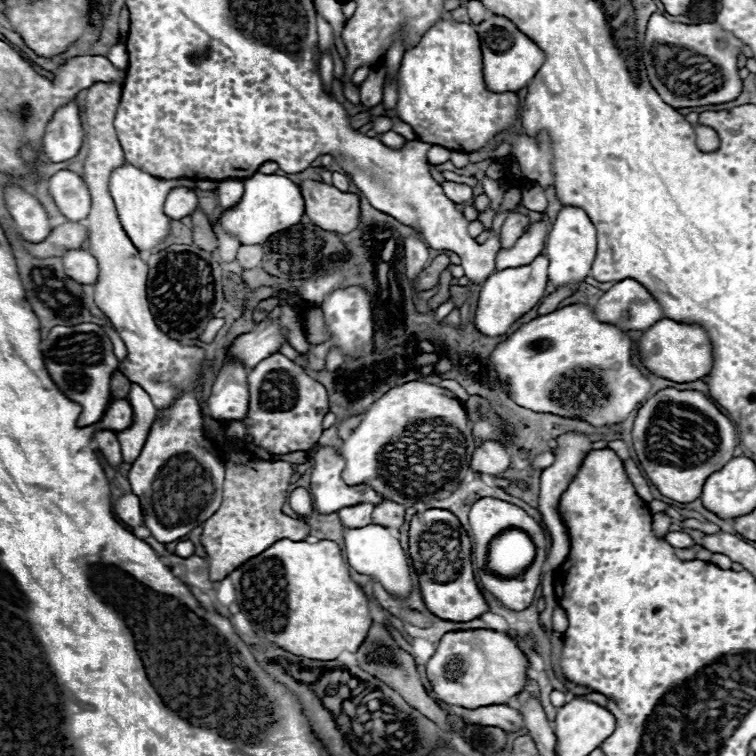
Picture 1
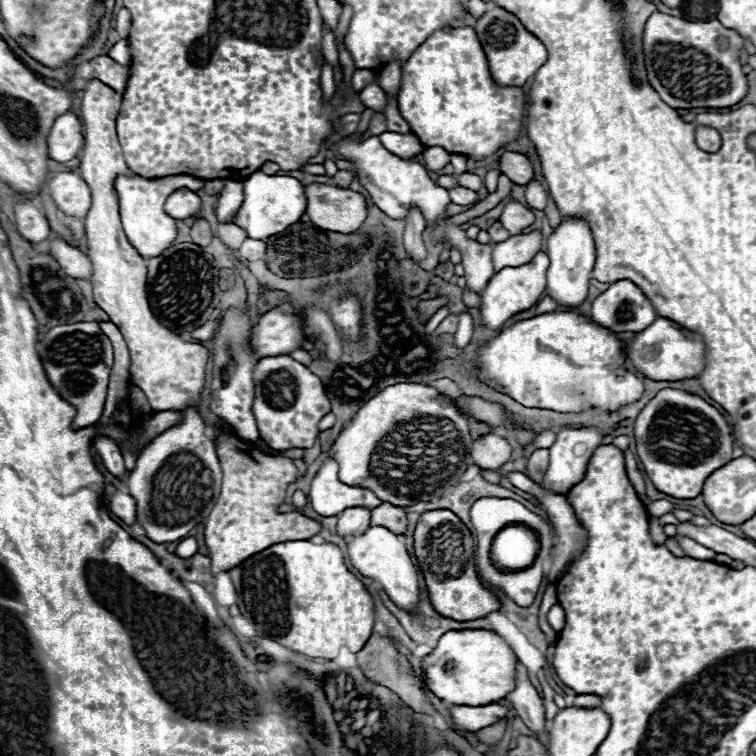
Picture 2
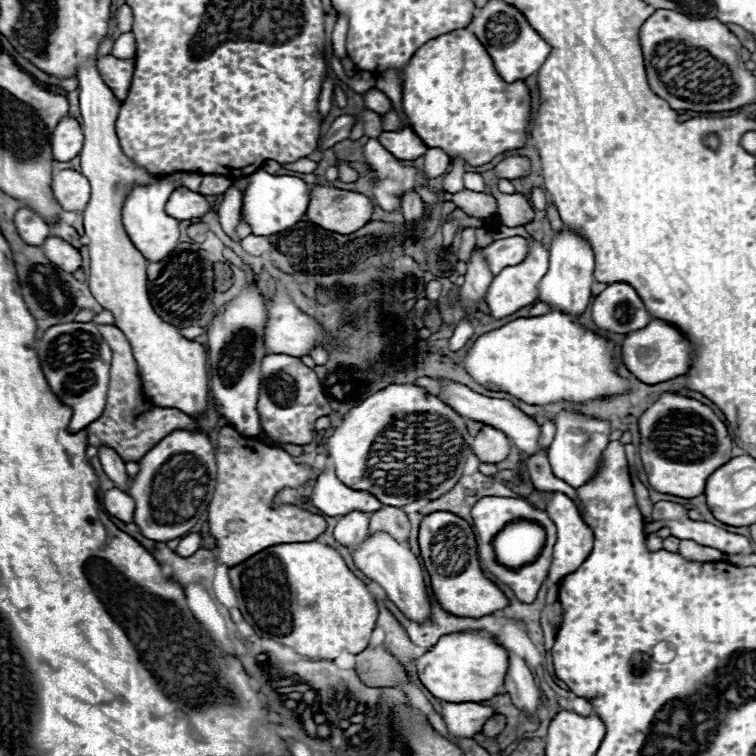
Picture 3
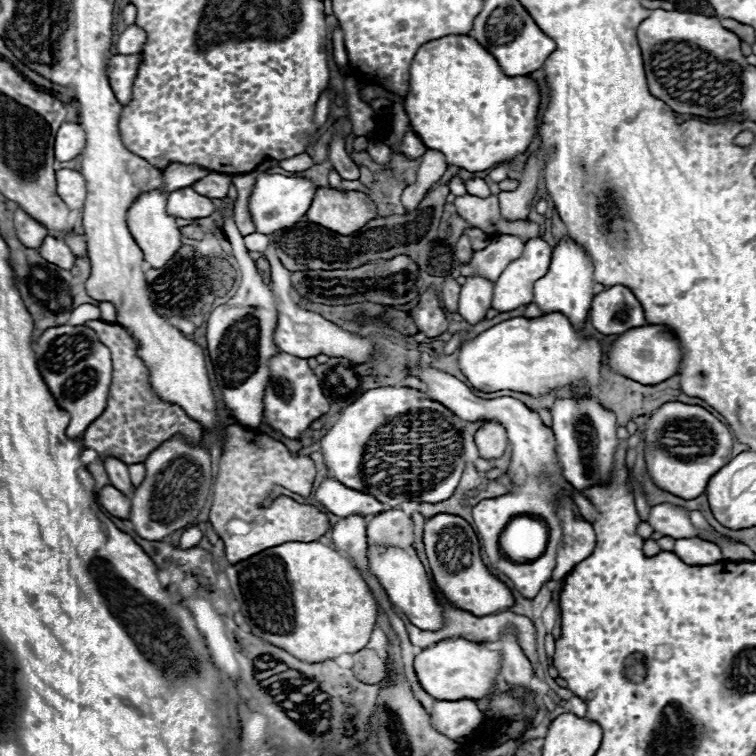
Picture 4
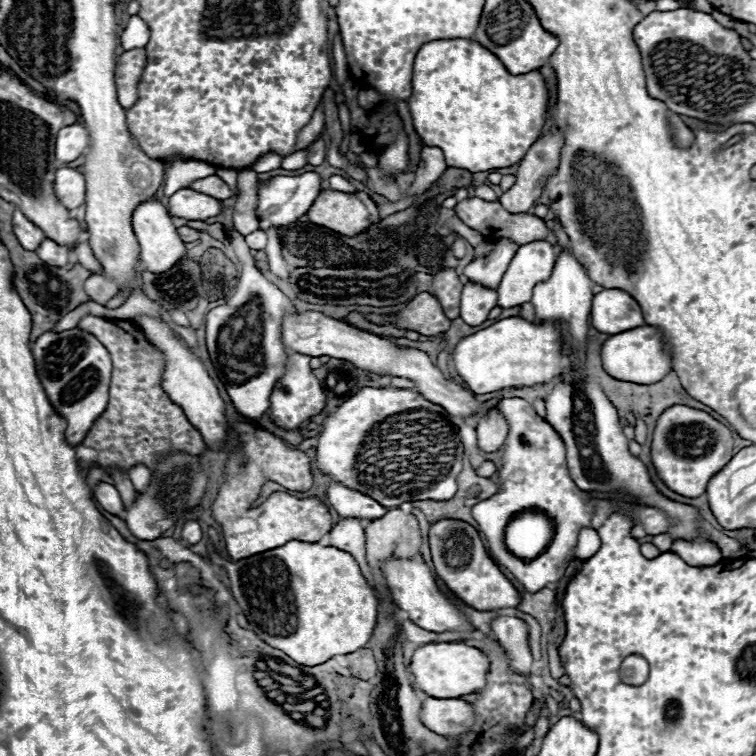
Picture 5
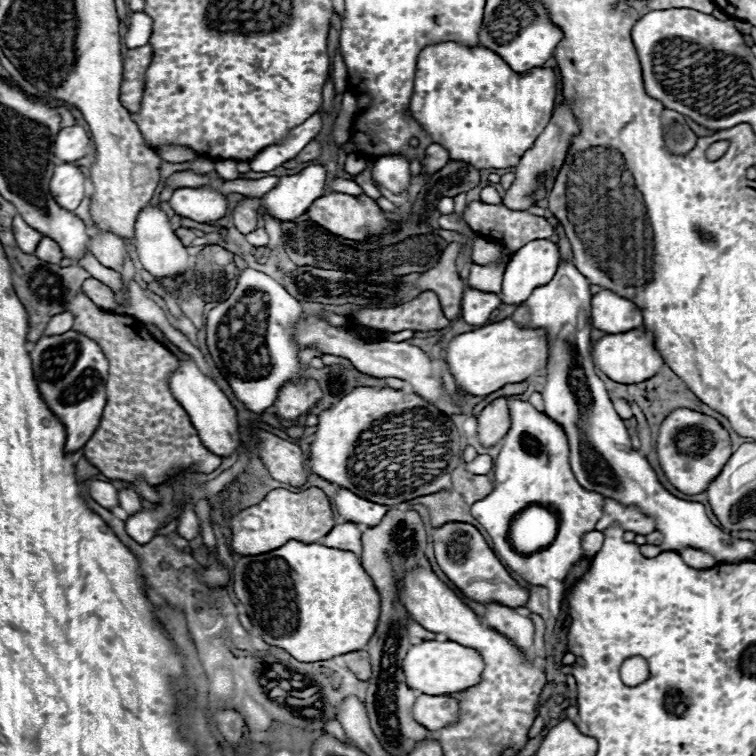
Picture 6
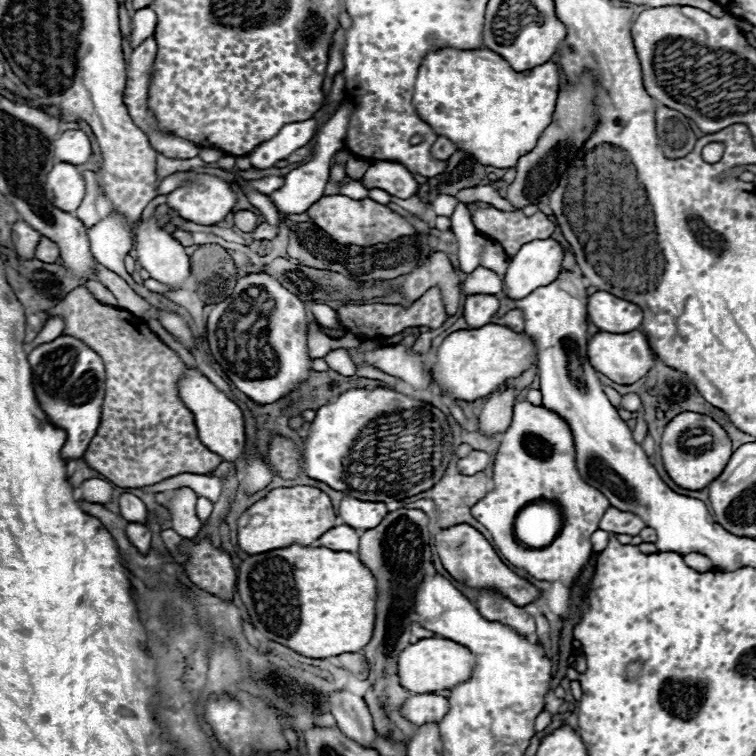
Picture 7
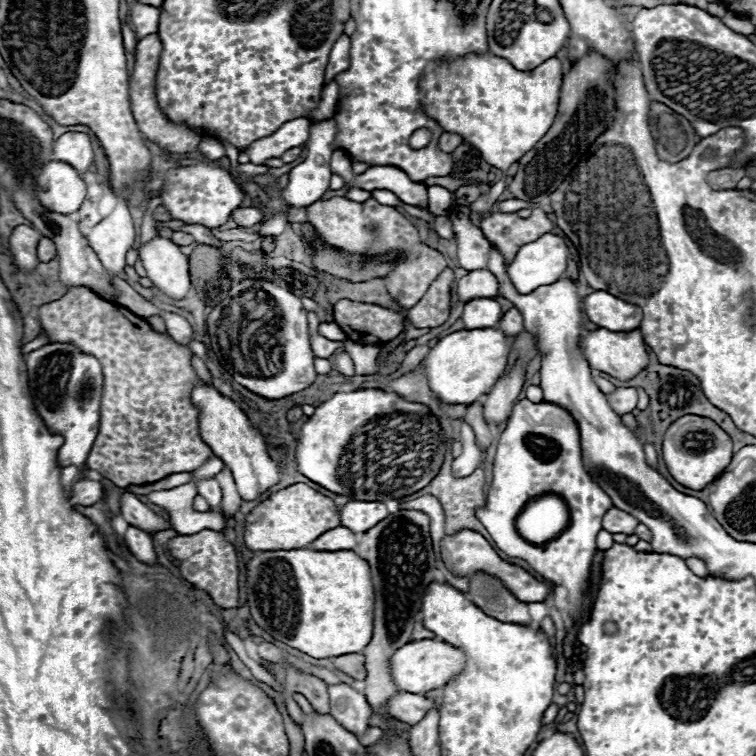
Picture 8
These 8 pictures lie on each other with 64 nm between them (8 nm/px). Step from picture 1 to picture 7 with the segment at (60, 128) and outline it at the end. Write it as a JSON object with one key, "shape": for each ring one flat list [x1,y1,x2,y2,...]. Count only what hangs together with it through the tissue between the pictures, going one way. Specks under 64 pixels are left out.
{"shape":[[66,130,60,134,60,138,54,144,54,154,60,162,68,164,84,164,92,150,90,150,90,138,82,130]]}

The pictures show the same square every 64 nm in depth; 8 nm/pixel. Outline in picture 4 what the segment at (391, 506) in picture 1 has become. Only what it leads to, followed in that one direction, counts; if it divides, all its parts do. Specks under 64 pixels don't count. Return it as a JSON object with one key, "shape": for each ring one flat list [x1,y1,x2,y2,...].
{"shape":[[384,510,368,522,368,542,370,544,396,544,398,548,410,548,412,538,412,518,402,510]]}

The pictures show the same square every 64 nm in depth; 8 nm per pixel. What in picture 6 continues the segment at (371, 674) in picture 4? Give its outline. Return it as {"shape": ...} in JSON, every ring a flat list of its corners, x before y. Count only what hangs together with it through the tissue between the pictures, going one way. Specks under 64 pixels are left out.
{"shape":[[358,650,358,652,350,652,344,654,346,666,360,678,360,680,368,680,372,674,372,666,370,666,370,658,366,650]]}

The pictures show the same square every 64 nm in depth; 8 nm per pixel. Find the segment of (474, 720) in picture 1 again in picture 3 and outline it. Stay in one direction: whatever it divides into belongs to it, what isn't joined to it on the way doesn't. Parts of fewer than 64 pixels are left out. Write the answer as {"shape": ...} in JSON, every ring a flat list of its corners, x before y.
{"shape":[[446,702,442,704,442,718,448,726,448,732,458,738,472,738,482,730,482,726,496,714,494,708,482,706,482,704,454,704]]}

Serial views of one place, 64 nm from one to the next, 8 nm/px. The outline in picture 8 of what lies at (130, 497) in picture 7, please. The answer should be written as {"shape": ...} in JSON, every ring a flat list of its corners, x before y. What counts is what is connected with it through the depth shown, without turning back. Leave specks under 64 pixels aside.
{"shape":[[126,492,120,500,120,514,126,518,128,524,132,524,140,530,146,530,146,532,160,532,160,530,172,528,170,522,156,516,144,502,138,500,138,496,134,496,130,492]]}

